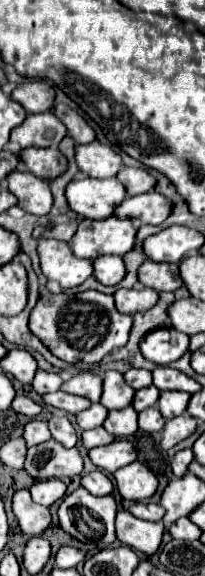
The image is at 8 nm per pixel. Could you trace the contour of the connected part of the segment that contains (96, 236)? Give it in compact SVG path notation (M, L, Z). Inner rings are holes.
M110 216L106 220L84 218L84 220L80 220L78 232L72 238L72 250L78 258L88 258L88 260L94 260L94 258L104 256L104 254L124 256L126 252L130 252L134 248L136 232L138 232L138 228L134 226L132 220L122 220L122 218L116 218L116 216Z

